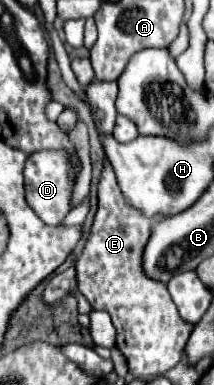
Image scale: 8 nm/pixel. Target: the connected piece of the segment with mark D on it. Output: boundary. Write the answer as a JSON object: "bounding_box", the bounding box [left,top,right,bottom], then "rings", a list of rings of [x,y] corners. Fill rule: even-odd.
{"bounding_box":[24,150,73,226],"rings":[[[43,150],[35,152],[27,158],[24,167],[24,187],[27,204],[35,210],[35,214],[49,226],[59,226],[67,212],[71,210],[71,192],[73,184],[67,178],[67,156],[59,150]]]}

